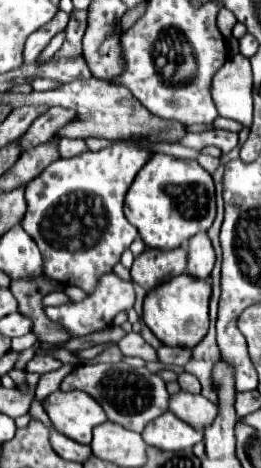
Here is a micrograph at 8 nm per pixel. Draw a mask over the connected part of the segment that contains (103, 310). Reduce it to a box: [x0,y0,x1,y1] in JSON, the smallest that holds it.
[45,272,135,336]

